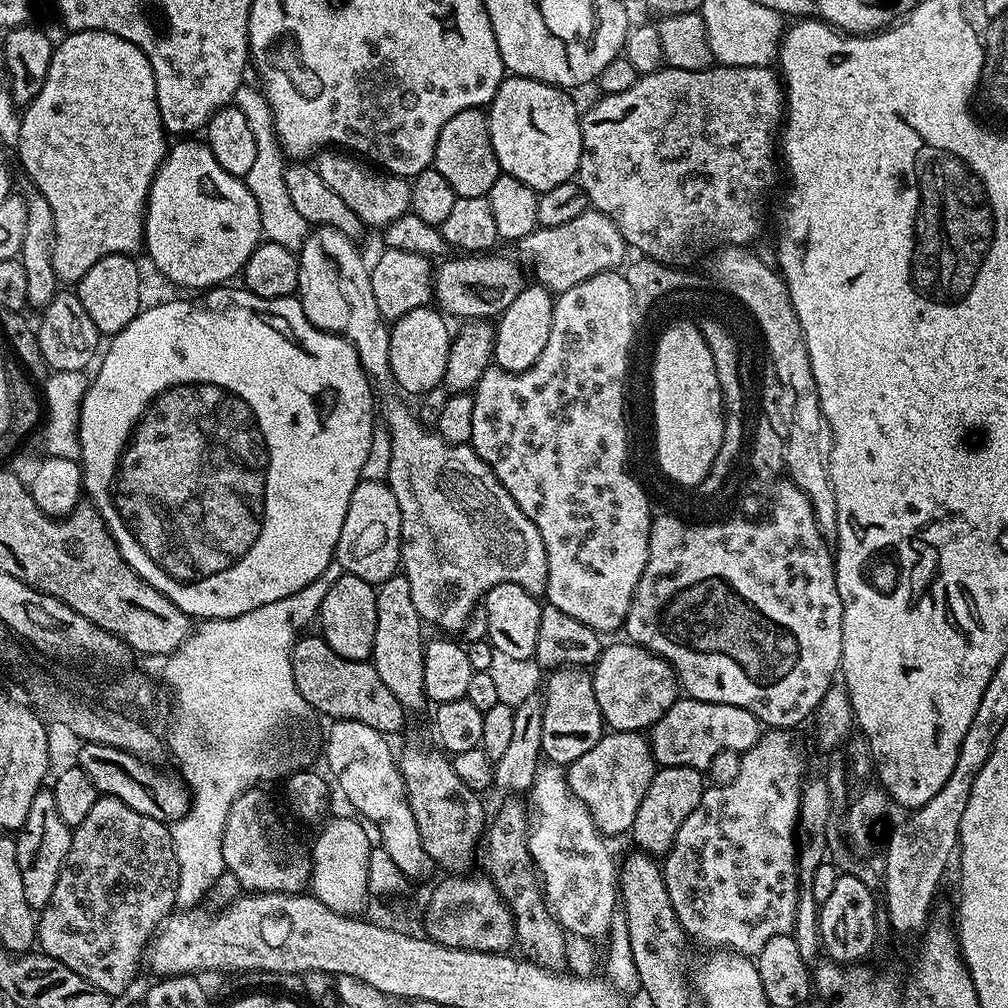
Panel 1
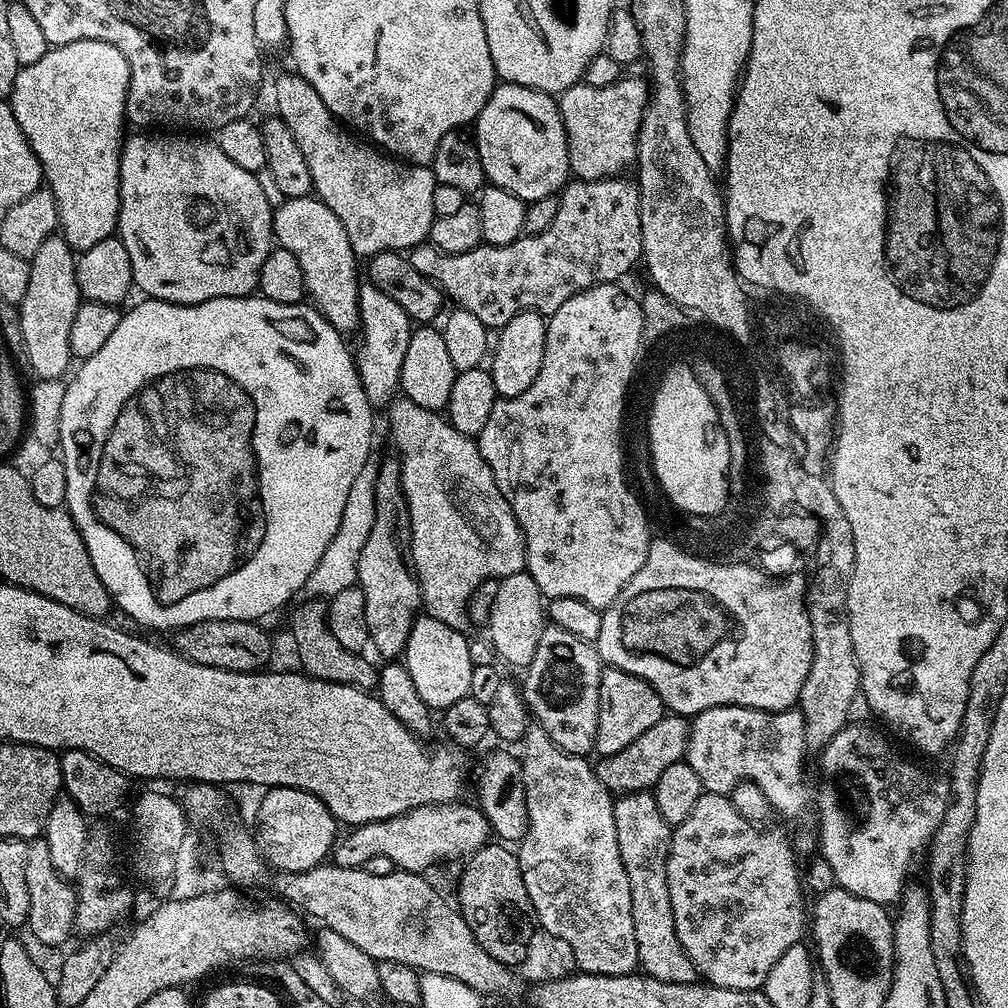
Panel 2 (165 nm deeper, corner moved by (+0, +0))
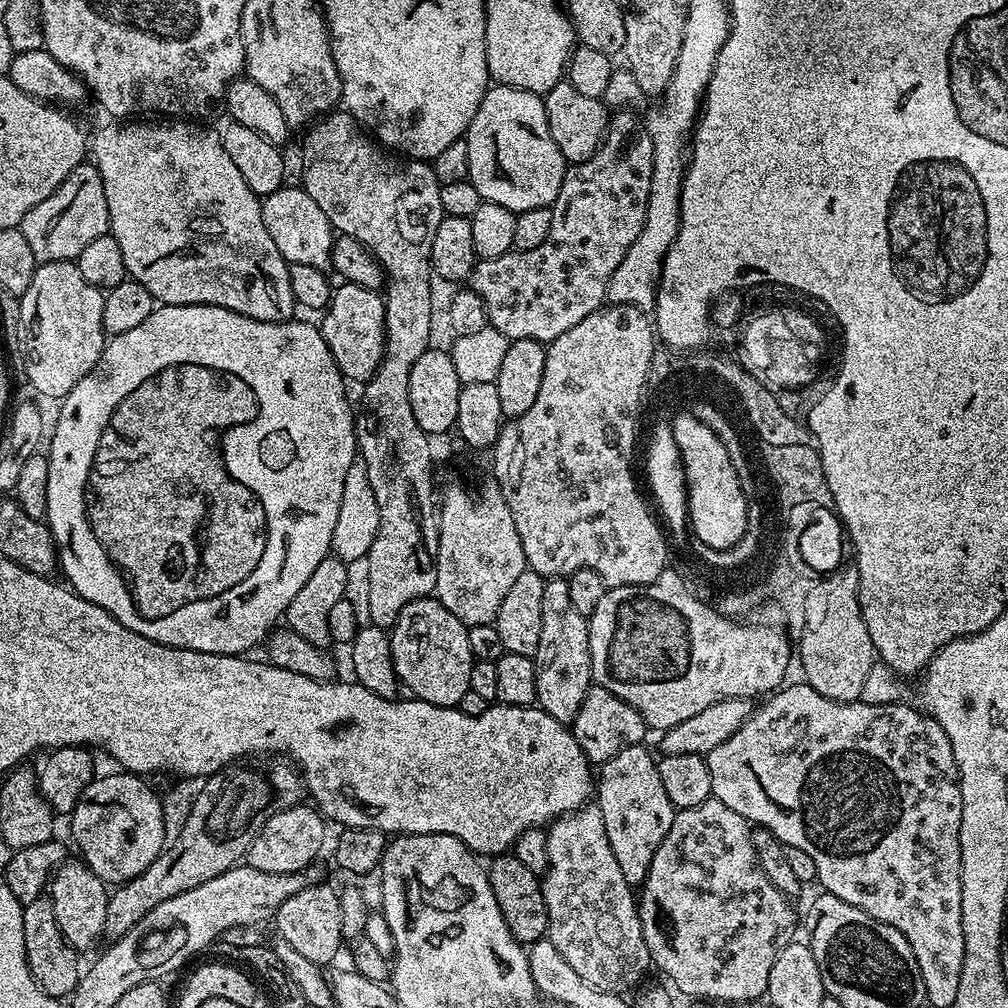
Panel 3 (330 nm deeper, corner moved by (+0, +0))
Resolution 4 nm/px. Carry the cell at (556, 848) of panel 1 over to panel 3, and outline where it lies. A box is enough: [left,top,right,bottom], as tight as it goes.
[542,806,652,994]

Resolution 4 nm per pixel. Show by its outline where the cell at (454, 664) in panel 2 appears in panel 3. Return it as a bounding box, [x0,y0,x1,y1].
[390,598,473,708]

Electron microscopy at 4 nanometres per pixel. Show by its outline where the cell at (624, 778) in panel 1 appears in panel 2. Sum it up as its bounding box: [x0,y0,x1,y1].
[595,714,689,794]

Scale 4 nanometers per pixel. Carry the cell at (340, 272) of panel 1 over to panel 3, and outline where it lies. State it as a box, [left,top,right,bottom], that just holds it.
[260,186,334,270]

